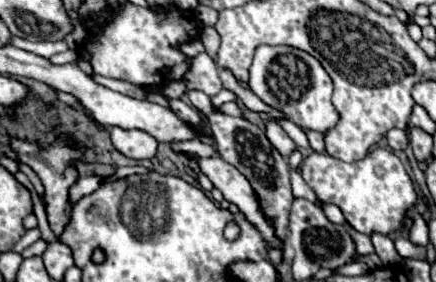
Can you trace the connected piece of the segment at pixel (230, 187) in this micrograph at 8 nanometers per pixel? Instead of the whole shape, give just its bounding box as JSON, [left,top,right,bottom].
[197,158,281,246]

